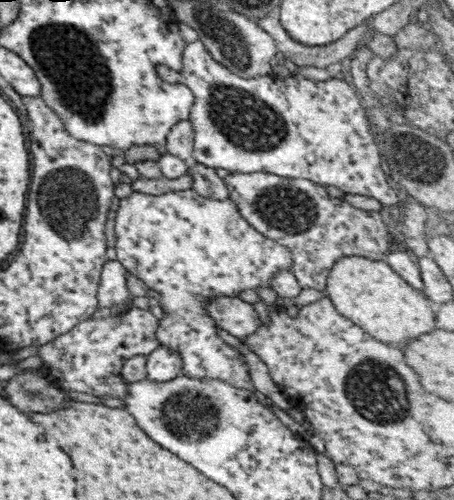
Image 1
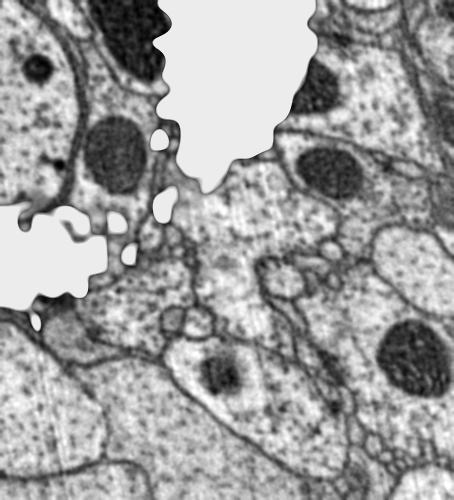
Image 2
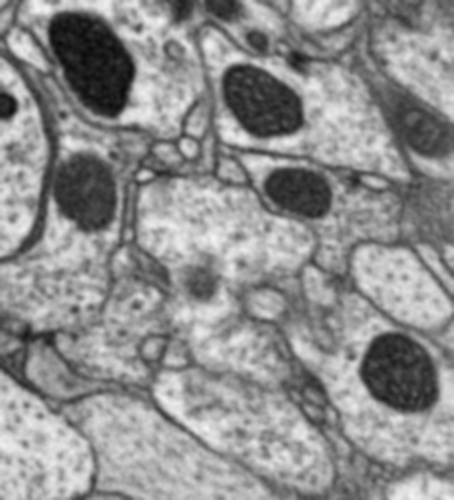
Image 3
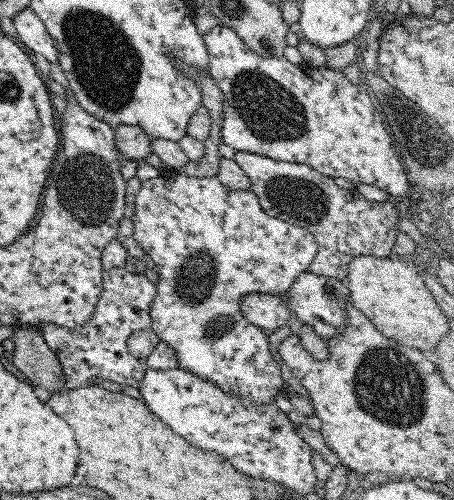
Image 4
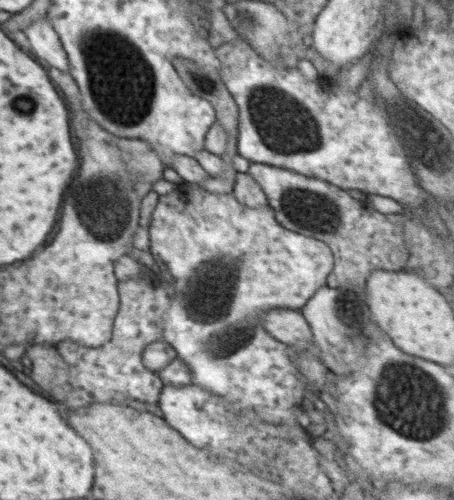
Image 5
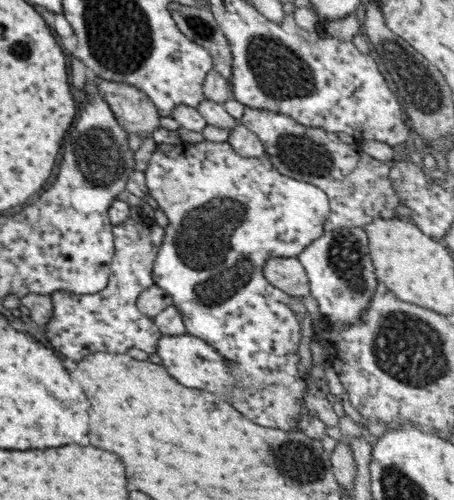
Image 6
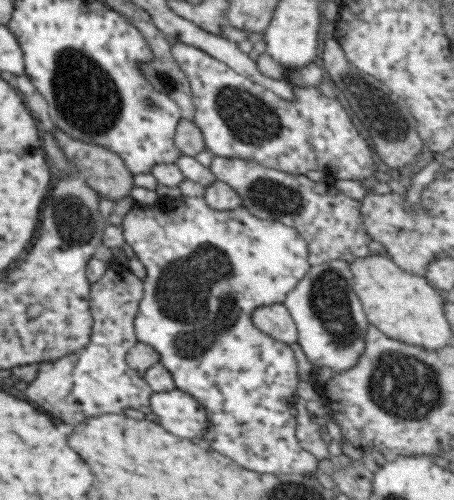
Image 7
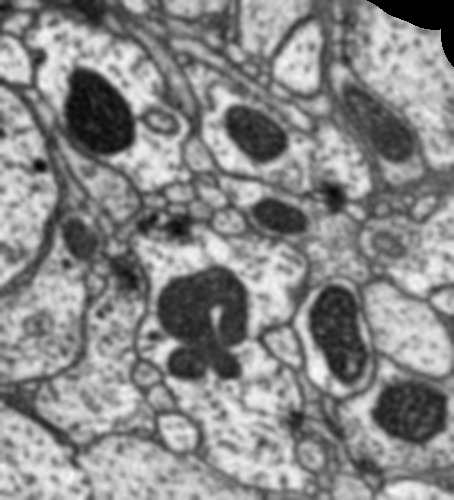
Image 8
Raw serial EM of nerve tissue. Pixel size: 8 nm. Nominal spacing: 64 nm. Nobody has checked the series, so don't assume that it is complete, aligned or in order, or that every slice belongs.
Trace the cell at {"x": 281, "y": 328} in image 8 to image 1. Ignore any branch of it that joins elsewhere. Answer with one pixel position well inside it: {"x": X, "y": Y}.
{"x": 237, "y": 317}

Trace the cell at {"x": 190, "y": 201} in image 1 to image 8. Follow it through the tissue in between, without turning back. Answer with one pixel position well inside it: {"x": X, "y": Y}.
{"x": 210, "y": 296}

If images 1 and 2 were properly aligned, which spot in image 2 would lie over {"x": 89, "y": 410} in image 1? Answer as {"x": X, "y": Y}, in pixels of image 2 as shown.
{"x": 125, "y": 360}

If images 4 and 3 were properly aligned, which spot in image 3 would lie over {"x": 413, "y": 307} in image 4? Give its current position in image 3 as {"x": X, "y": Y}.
{"x": 420, "y": 292}

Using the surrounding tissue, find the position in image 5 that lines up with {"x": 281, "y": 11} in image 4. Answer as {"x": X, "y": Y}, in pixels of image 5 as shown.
{"x": 296, "y": 24}

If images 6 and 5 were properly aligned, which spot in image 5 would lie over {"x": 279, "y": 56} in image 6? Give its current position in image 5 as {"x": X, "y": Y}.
{"x": 282, "y": 109}

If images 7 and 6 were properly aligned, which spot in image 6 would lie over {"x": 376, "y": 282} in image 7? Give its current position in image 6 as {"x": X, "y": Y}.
{"x": 393, "y": 246}

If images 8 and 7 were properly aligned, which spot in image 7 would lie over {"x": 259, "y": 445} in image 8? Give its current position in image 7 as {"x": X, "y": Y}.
{"x": 256, "y": 425}

